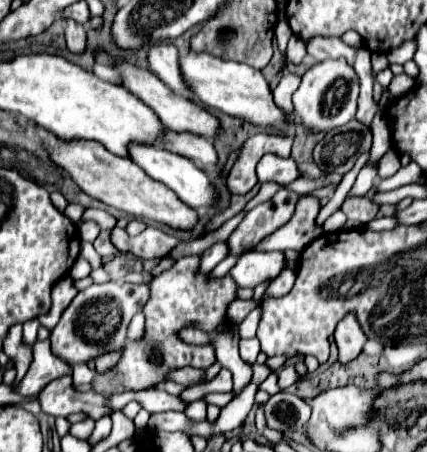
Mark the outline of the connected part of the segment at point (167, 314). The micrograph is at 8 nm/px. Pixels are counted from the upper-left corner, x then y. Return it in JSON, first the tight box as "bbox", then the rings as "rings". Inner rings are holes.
{"bbox":[91,253,239,395],"rings":[[[201,253],[181,257],[169,271],[151,279],[151,299],[147,301],[145,315],[145,335],[137,341],[127,341],[121,359],[107,373],[97,373],[91,381],[91,391],[101,395],[113,395],[123,391],[143,391],[151,389],[163,381],[173,369],[195,367],[205,369],[215,361],[215,349],[207,345],[191,345],[179,339],[181,329],[201,329],[205,333],[225,331],[231,327],[227,319],[227,307],[237,299],[239,285],[233,277],[211,277],[211,273],[201,273]]]}

